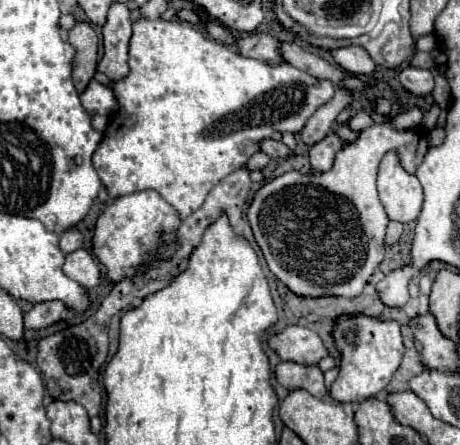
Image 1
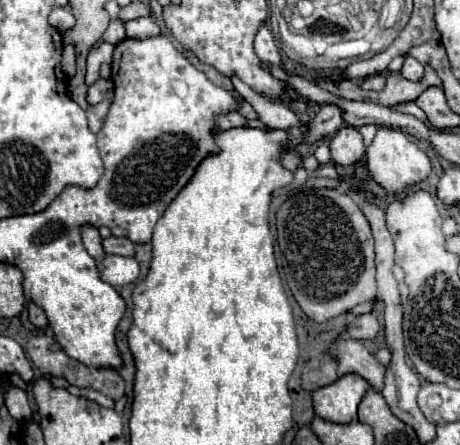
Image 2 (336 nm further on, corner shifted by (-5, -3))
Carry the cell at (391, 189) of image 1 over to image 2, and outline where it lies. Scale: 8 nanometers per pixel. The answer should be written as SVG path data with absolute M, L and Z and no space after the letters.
M379 128L371 146L367 148L367 166L373 180L387 192L387 194L401 194L407 188L423 182L431 172L429 156L413 144L401 130L393 128Z

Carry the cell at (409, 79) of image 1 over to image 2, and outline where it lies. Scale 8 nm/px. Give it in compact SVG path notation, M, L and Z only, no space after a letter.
M405 58L405 64L401 68L401 76L405 76L411 82L419 82L423 78L423 64L417 62L415 58Z

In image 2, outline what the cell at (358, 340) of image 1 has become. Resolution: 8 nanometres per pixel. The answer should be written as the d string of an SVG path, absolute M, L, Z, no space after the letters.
M345 374L337 382L313 392L315 414L329 422L349 424L357 420L357 406L369 388L371 384L361 376Z

